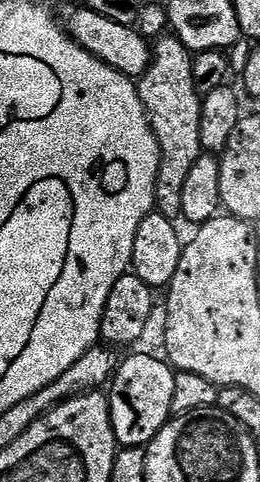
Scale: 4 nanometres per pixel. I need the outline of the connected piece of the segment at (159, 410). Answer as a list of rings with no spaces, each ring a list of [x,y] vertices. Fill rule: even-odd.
[[[136,353],[119,362],[116,376],[107,394],[112,426],[117,442],[124,447],[146,447],[173,416],[174,379],[176,373],[167,360],[159,361],[148,353]]]

